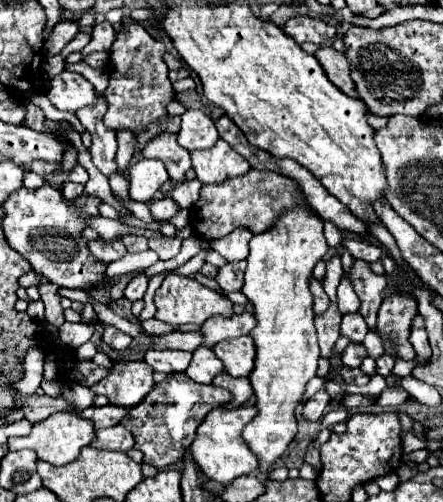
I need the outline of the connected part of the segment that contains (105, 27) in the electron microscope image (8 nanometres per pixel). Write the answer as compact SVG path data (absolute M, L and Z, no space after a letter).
M103 21L103 23L97 23L93 27L93 39L91 43L83 49L83 55L89 55L93 51L109 51L111 49L111 43L115 41L115 29L109 21Z

